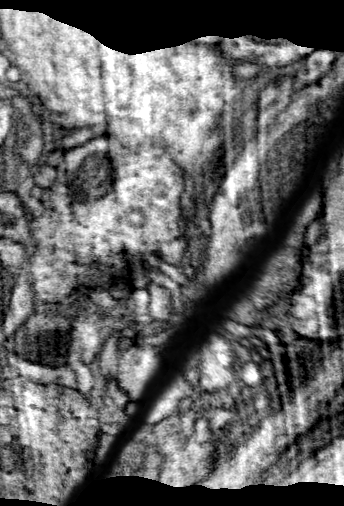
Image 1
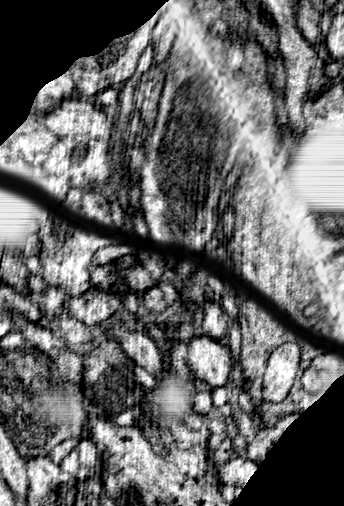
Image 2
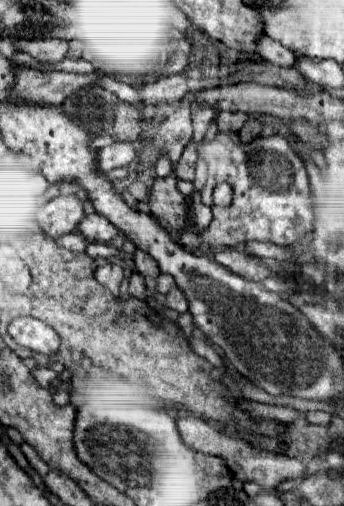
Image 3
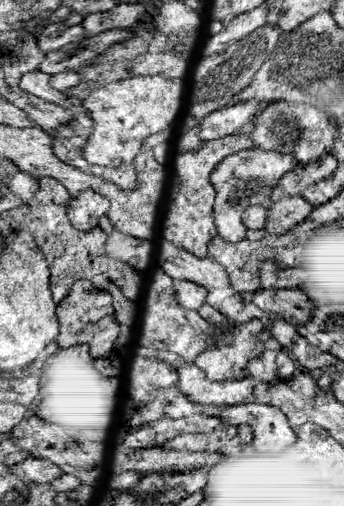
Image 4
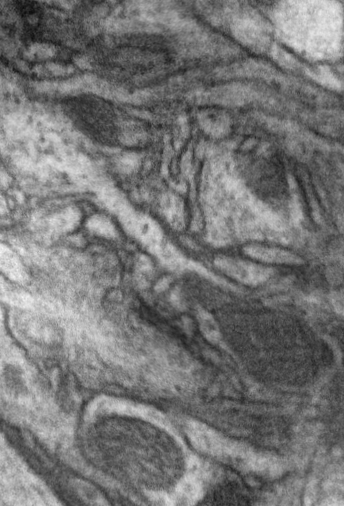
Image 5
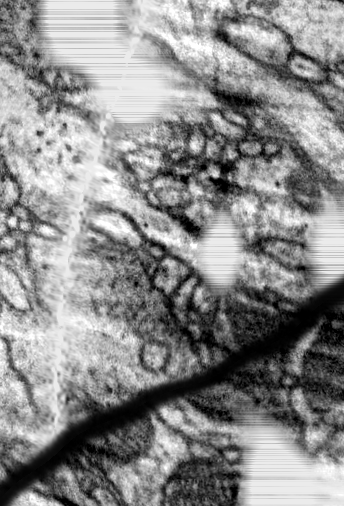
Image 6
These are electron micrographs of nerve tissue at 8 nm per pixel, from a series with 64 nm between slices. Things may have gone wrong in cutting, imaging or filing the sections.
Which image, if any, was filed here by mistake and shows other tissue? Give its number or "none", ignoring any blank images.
4

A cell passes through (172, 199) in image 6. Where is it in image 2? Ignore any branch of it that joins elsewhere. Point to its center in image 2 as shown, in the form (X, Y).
(152, 299)

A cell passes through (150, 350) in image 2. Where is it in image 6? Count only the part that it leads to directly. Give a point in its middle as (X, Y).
(151, 163)

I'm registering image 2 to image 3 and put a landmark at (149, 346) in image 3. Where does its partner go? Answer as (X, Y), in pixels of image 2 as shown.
(254, 256)

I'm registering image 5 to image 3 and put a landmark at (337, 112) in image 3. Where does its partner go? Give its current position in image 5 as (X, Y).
(329, 115)

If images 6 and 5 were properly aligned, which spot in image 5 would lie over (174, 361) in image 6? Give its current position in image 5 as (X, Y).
(153, 347)

